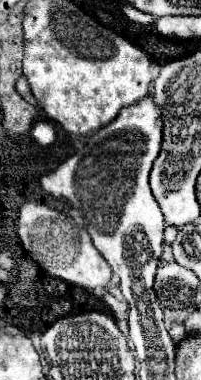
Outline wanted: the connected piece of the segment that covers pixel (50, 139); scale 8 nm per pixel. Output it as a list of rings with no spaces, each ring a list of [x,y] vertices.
[[[38,121],[38,123],[32,127],[32,137],[34,137],[40,145],[50,145],[50,143],[54,143],[54,139],[56,139],[54,125],[48,123],[48,121]]]

